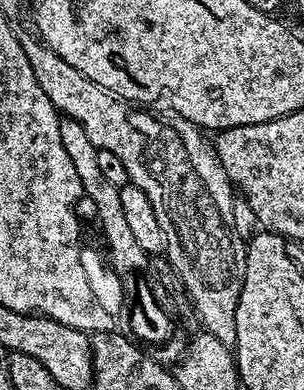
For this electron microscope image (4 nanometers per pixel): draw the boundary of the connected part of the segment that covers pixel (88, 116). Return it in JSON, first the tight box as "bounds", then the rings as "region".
{"bounds":[21,34,246,348],"region":[[[29,34],[21,36],[22,48],[24,57],[28,57],[28,65],[32,65],[32,73],[36,73],[36,81],[40,81],[40,89],[48,93],[52,105],[59,113],[82,124],[92,145],[96,145],[99,151],[116,153],[116,157],[124,161],[130,182],[144,189],[144,197],[148,197],[152,213],[156,213],[156,221],[160,221],[160,229],[166,238],[165,258],[176,269],[180,281],[184,281],[199,324],[206,333],[222,341],[226,347],[233,348],[236,341],[236,305],[246,268],[246,243],[236,235],[233,228],[232,205],[236,191],[224,173],[218,156],[214,154],[211,140],[206,140],[207,136],[192,121],[177,117],[157,119],[150,112],[153,110],[131,105],[125,99],[111,95],[109,91],[96,85],[96,81],[84,77],[80,69],[72,69],[72,65],[68,65],[64,57],[60,57],[42,42],[37,34]]]}

